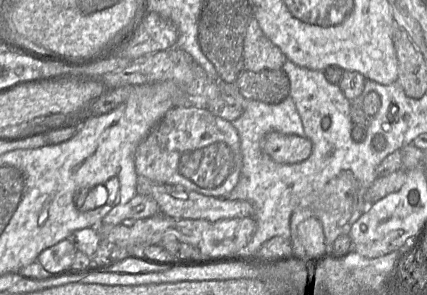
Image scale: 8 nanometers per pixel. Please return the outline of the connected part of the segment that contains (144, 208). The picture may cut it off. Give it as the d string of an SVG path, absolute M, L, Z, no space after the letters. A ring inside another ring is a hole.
M137 194L129 202L115 206L103 218L103 225L117 225L128 219L147 219L160 214L157 202L150 196Z

